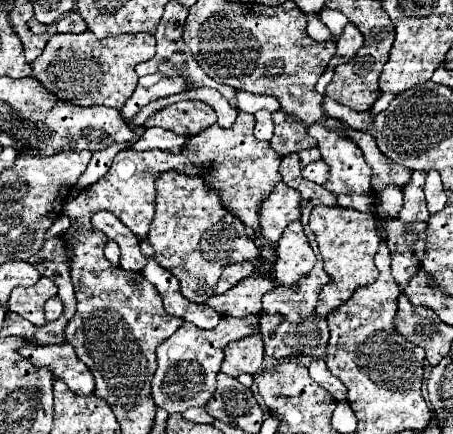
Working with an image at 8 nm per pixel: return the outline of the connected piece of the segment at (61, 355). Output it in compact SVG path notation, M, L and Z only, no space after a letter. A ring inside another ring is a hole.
M26 344L20 346L20 354L30 360L36 368L48 368L54 378L64 380L70 390L74 390L78 396L88 396L94 392L94 376L88 370L86 364L82 364L72 350L72 346L54 344L54 346L38 346L38 344Z

